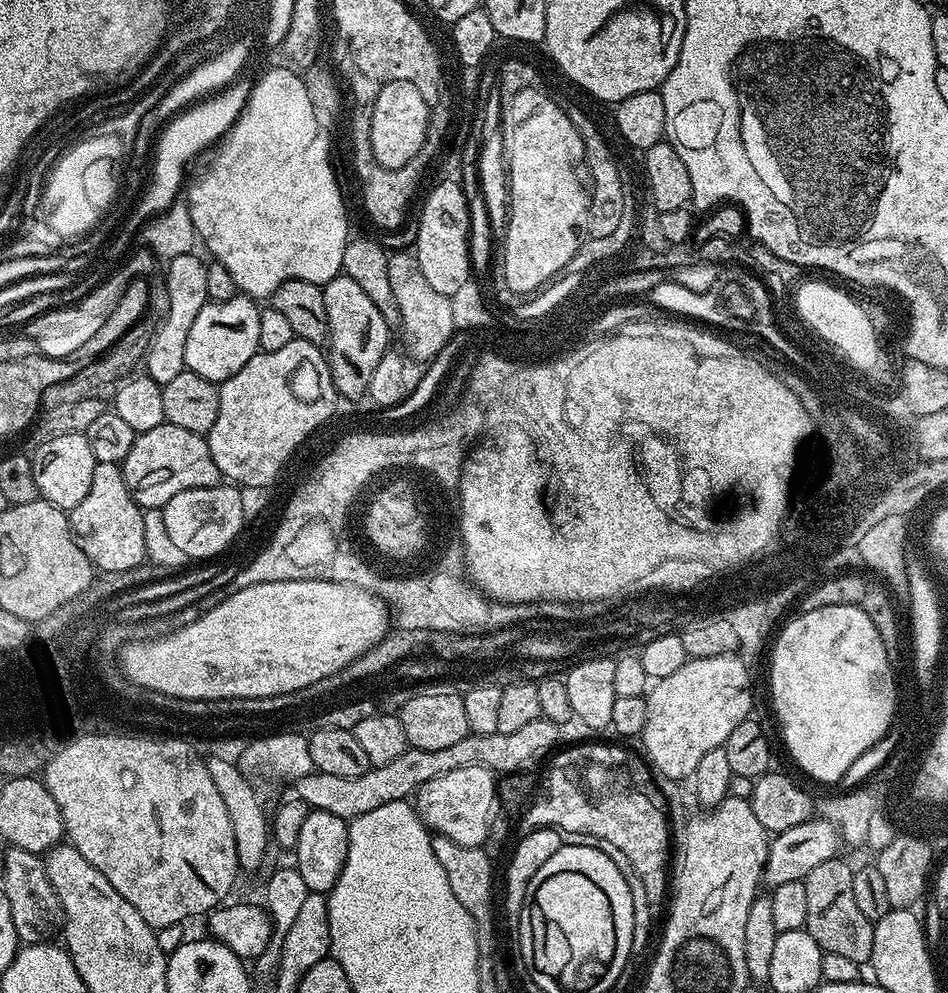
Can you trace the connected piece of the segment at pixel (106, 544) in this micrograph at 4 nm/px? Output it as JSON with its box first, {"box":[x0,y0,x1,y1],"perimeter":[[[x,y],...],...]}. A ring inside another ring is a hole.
{"box":[68,462,145,571],"perimeter":[[[102,462],[96,465],[94,479],[90,481],[90,491],[86,498],[78,502],[68,512],[68,524],[72,528],[72,536],[78,542],[82,554],[91,562],[93,569],[104,571],[129,570],[145,563],[144,555],[144,535],[142,534],[142,522],[144,514],[140,505],[136,504],[130,494],[130,490],[124,481],[124,470],[120,464]]]}

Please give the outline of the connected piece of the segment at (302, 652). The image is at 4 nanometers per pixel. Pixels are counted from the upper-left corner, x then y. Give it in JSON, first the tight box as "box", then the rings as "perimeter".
{"box":[119,580,390,699],"perimeter":[[[284,580],[262,581],[247,586],[218,604],[209,613],[202,614],[196,621],[190,622],[176,632],[167,633],[165,637],[157,640],[136,640],[121,648],[119,651],[119,669],[125,679],[136,685],[145,693],[157,692],[160,698],[172,697],[173,699],[234,699],[234,698],[270,698],[271,695],[290,694],[300,692],[303,688],[310,687],[320,679],[333,676],[350,666],[356,659],[362,658],[376,643],[382,642],[390,631],[390,608],[378,596],[360,589],[356,585],[339,584],[338,582],[324,580]]]}

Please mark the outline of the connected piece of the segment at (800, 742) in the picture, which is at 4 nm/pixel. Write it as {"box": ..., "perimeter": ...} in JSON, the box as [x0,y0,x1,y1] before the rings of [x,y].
{"box":[770,606,898,785],"perimeter":[[[822,606],[818,610],[800,612],[780,630],[775,633],[776,645],[771,645],[770,652],[772,650],[772,704],[780,719],[784,744],[806,775],[824,784],[839,785],[846,770],[850,770],[870,746],[889,735],[891,728],[888,727],[897,719],[892,711],[892,696],[898,689],[892,673],[893,657],[889,656],[870,614],[858,606]]]}

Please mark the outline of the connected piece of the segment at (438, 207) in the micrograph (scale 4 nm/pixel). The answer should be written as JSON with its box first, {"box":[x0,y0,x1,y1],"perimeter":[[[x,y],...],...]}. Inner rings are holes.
{"box":[414,183,473,297],"perimeter":[[[433,183],[418,219],[420,225],[414,255],[418,266],[422,266],[422,275],[434,290],[438,290],[438,294],[455,297],[456,292],[465,287],[464,292],[469,287],[468,276],[473,275],[472,264],[468,260],[468,203],[464,189],[459,184]]]}

